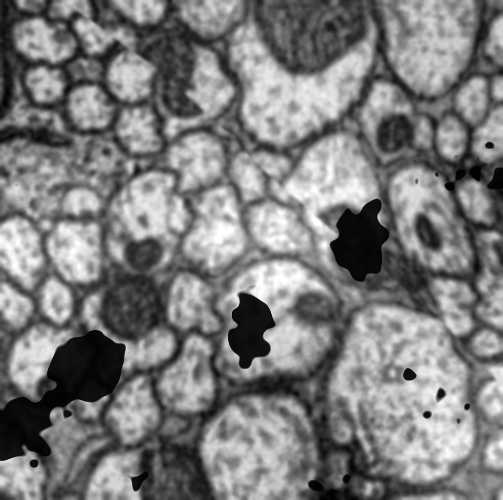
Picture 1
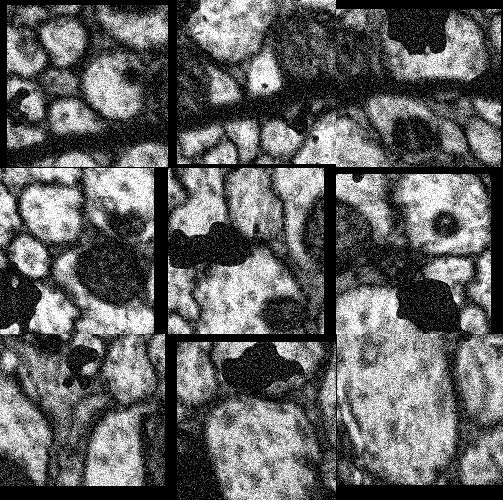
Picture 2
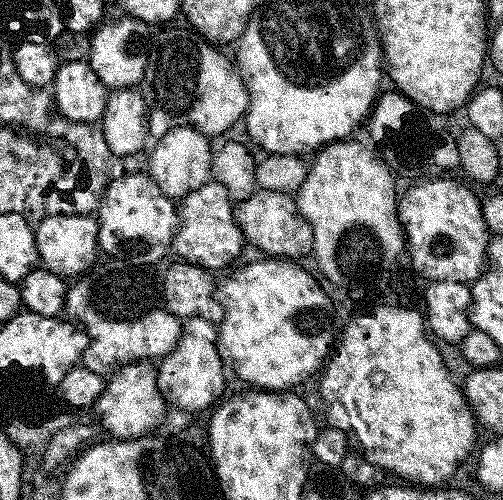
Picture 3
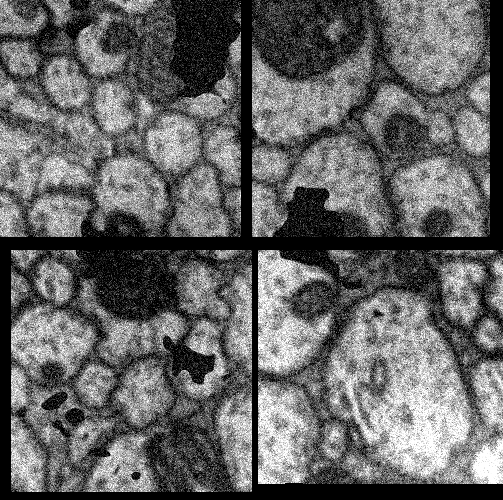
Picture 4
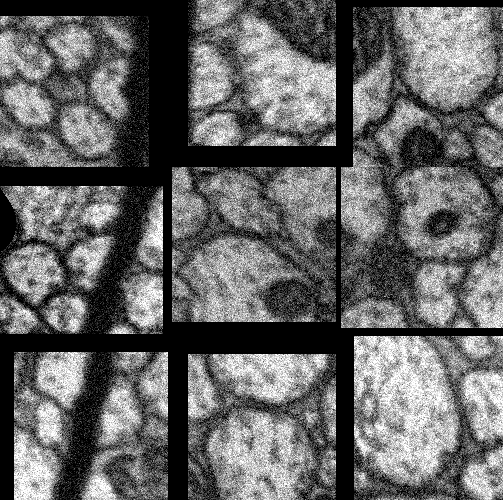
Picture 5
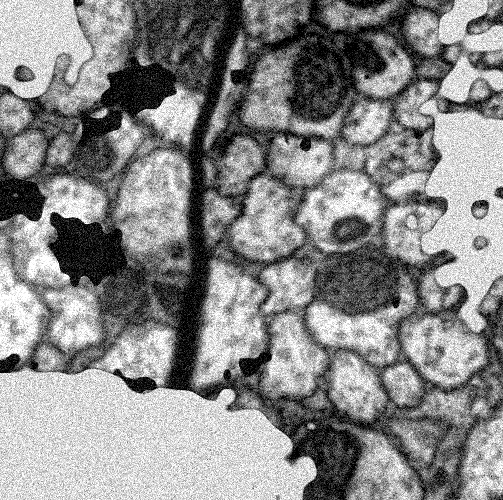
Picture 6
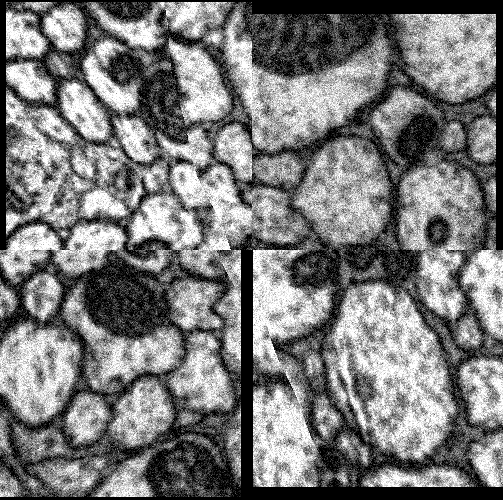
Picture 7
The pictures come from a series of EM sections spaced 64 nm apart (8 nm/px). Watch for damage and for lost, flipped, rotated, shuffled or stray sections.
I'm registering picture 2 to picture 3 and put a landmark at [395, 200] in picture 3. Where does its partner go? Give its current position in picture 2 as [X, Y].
[382, 181]

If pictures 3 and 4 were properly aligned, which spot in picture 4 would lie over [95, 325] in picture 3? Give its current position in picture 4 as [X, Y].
[104, 318]

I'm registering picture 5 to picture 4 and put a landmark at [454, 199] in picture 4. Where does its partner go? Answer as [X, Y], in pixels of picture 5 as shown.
[460, 200]

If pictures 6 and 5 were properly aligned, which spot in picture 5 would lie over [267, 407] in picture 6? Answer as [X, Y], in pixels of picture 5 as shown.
[220, 430]

